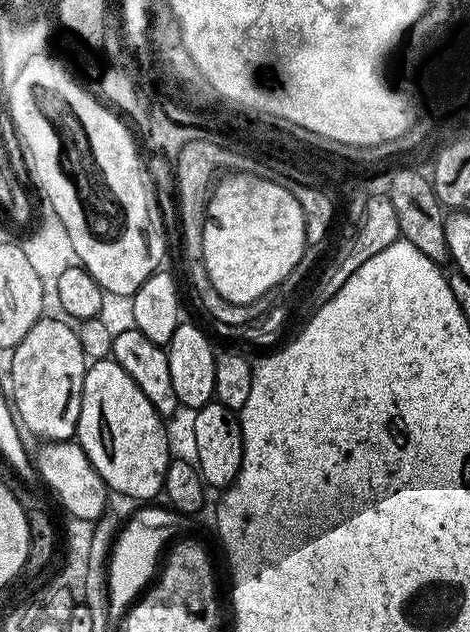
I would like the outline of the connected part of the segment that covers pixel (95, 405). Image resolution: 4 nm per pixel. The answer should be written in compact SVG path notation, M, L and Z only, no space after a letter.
M111 357L93 361L87 367L75 437L109 491L116 493L117 490L128 498L152 498L163 491L164 473L170 461L164 423L165 419L156 411L154 404L142 396L142 388L138 388L138 384L134 384L134 380L130 380L127 372Z

